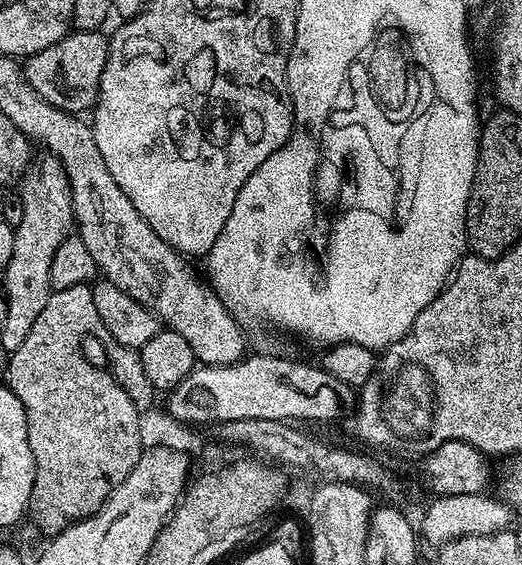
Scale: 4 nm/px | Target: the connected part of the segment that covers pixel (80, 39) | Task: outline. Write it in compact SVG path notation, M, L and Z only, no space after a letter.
M80 30L65 34L56 44L29 55L24 62L24 75L38 95L48 104L69 114L79 116L93 111L98 103L100 76L104 76L104 64L108 60L110 43L107 35L98 30Z

